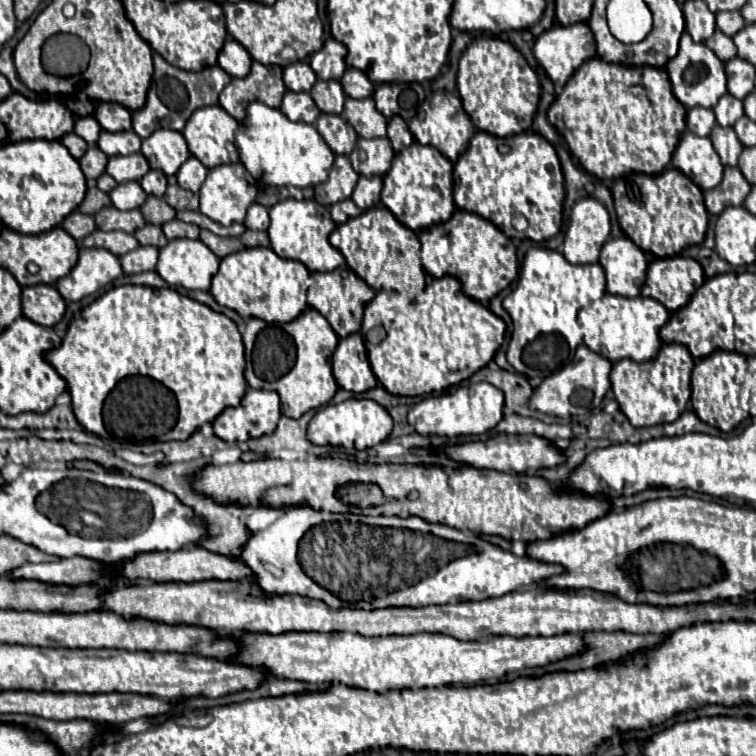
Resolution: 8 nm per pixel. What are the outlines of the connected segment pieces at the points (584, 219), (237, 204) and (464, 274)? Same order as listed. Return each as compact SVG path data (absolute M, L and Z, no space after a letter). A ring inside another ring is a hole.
M593 197L579 199L563 241L563 255L569 263L597 263L599 251L611 233L605 205Z
M239 161L227 163L227 165L217 165L217 167L209 169L207 179L201 185L201 207L199 207L199 211L203 215L207 215L209 219L221 223L221 225L243 223L249 205L255 201L255 195L257 195L257 181L251 177L251 173Z
M457 209L449 221L420 231L417 233L417 239L421 241L421 247L417 247L417 261L419 267L423 267L423 289L427 275L435 278L453 275L463 283L463 291L467 297L483 303L517 279L516 247L509 237L505 237L505 233L501 233L501 229L497 229L491 221L483 219L481 215ZM445 237L447 243L439 243ZM427 247L433 251L427 253Z

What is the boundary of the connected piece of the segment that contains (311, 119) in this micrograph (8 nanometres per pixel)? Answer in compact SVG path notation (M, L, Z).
M293 91L285 93L283 103L281 103L279 109L291 121L305 121L305 123L315 123L315 119L321 113L309 93L293 93Z

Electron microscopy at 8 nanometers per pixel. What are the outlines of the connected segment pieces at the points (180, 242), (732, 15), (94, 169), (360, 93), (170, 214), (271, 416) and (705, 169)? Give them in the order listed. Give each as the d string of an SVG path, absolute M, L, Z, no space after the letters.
M171 239L159 249L157 273L173 287L209 291L219 257L199 239Z
M721 11L715 13L715 17L717 17L717 29L729 37L733 37L739 29L745 27L745 19L741 17L739 11Z
M89 147L85 155L79 159L79 165L87 179L97 179L101 173L105 173L107 167L107 155L99 147Z
M349 67L345 71L345 75L341 77L341 85L353 99L365 99L373 95L373 83L369 81L369 77L365 77L365 73L361 73L361 69L355 67Z
M149 195L145 205L141 205L141 213L145 221L153 225L163 225L175 219L175 209L163 197L153 197L153 195Z
M249 389L241 401L241 407L245 411L245 429L249 437L261 437L275 431L281 417L277 393Z
M685 131L671 161L703 191L717 187L723 179L723 165L709 137Z

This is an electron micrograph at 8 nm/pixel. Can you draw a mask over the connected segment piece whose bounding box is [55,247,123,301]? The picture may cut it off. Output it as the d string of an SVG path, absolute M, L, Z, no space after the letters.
M81 247L77 265L67 277L59 279L55 287L67 301L79 301L81 297L91 295L103 285L117 279L121 273L123 271L119 257L111 251L99 247Z

